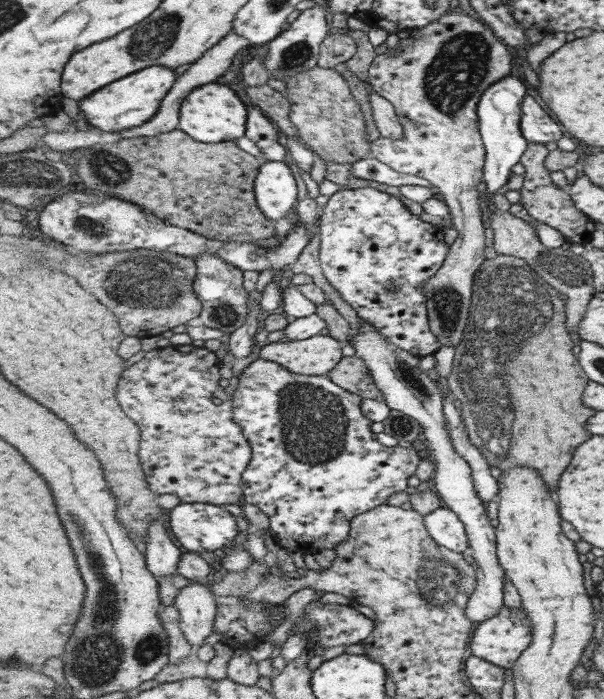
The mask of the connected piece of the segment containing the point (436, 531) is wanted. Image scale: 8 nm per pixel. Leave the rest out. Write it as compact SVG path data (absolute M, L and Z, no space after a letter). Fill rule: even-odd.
M445 506L437 508L435 512L424 516L424 519L428 531L436 539L437 544L461 553L470 547L465 523L451 508Z

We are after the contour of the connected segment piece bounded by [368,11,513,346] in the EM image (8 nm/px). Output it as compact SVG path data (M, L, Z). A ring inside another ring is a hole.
M465 12L447 13L431 25L419 28L421 37L409 34L399 38L399 55L387 53L384 49L375 57L369 66L368 82L374 89L395 105L400 117L404 136L400 139L380 137L372 141L373 158L383 162L397 172L419 176L427 180L435 190L440 192L443 200L451 209L451 226L458 231L458 237L450 246L450 254L444 266L435 276L425 281L423 292L428 299L428 315L431 331L443 345L457 345L461 342L473 300L476 276L482 269L485 256L485 229L488 222L481 212L479 184L484 182L487 151L480 132L480 116L478 107L481 96L495 82L513 74L513 56L511 50L495 36L491 28L477 22Z

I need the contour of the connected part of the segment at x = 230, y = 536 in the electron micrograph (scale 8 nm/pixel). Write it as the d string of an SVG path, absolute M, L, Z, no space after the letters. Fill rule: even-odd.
M201 502L179 503L169 511L168 527L182 549L204 555L204 552L221 550L237 540L237 536L241 534L238 519L222 506Z

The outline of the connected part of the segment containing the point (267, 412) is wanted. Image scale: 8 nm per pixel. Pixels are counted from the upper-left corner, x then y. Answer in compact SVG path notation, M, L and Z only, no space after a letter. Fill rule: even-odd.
M257 358L253 361L243 373L238 377L239 382L235 392L232 394L233 418L243 427L245 437L249 439L249 443L253 447L253 460L245 469L243 474L243 494L245 502L258 506L265 514L269 515L271 526L269 531L275 541L284 548L296 548L301 553L312 554L318 557L321 550L335 549L339 544L343 544L349 538L349 532L352 530L352 520L359 514L376 509L381 504L387 504L387 500L397 494L407 490L409 486L409 478L417 474L417 468L421 464L421 456L419 452L411 446L399 444L397 446L385 446L381 444L375 432L371 430L373 421L367 418L362 411L362 402L364 399L353 391L345 390L345 387L339 383L333 382L326 375L305 375L297 374L291 370L287 370L285 366L265 360L265 358Z

